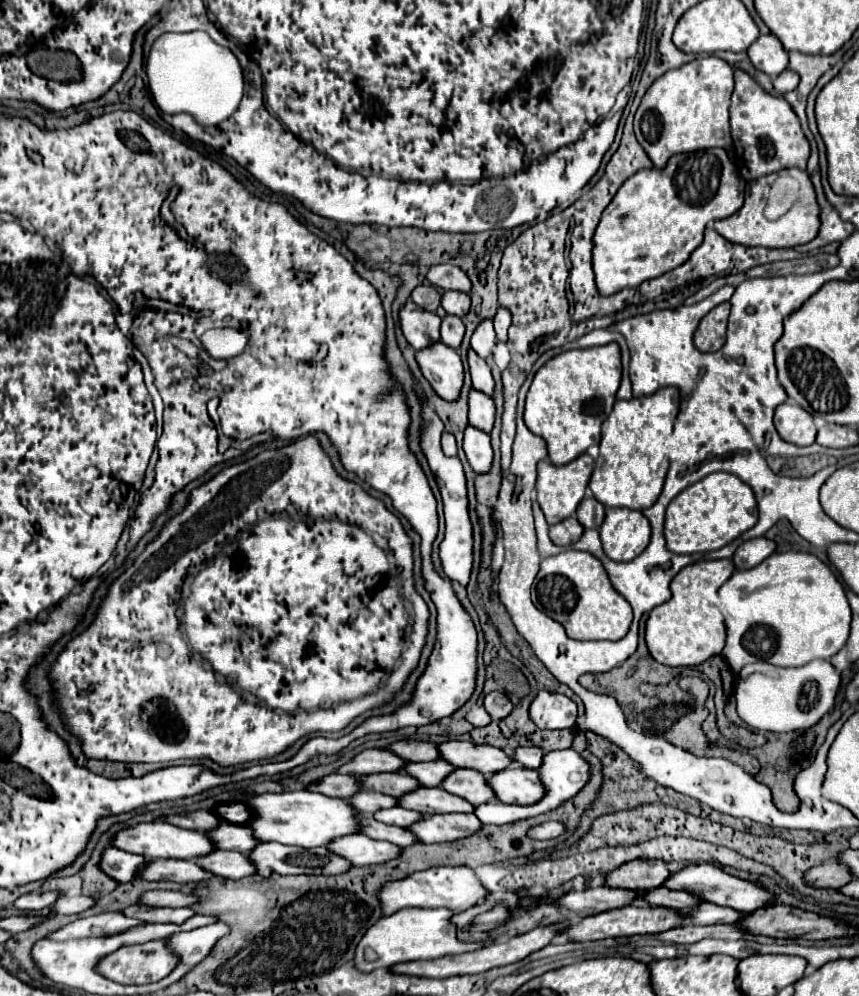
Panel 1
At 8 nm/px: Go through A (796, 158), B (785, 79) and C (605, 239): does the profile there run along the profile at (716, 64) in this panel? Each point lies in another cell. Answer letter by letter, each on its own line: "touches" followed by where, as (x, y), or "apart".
A: touches (729, 111)
B: apart
C: touches (689, 151)

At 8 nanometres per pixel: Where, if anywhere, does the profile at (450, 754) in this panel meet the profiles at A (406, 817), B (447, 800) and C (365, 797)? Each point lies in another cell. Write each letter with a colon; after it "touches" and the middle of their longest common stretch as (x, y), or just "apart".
A: apart
B: apart
C: apart

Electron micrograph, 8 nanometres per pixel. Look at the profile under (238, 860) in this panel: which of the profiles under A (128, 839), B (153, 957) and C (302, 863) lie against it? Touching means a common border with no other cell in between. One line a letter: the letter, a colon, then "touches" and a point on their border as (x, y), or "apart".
A: touches (206, 854)
B: apart
C: touches (253, 864)

